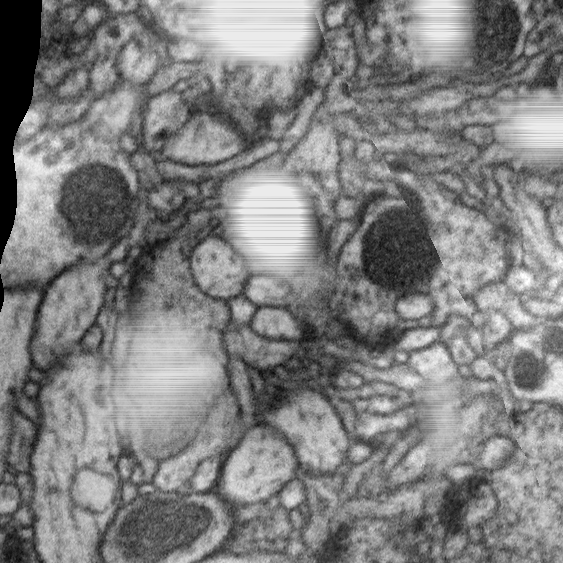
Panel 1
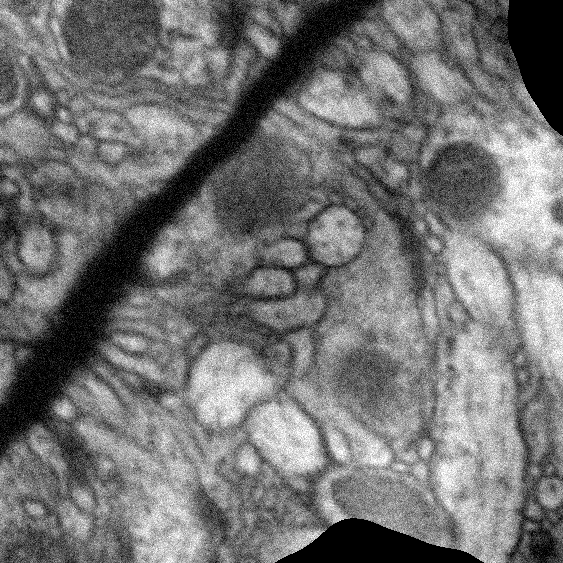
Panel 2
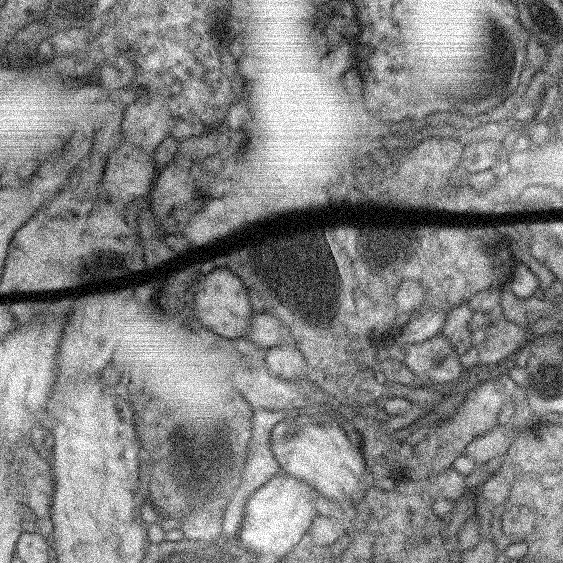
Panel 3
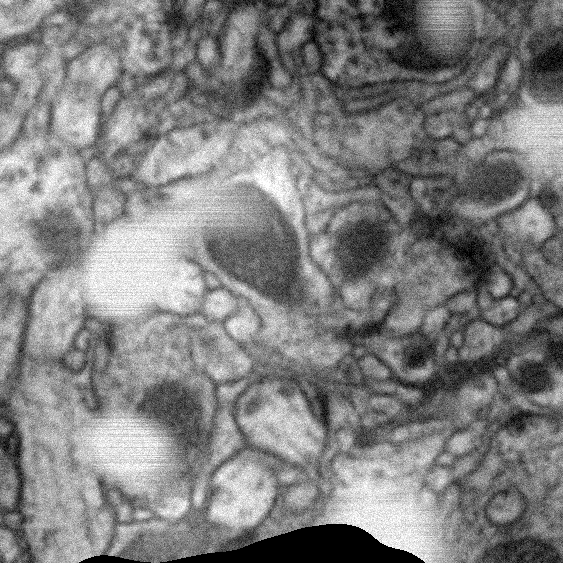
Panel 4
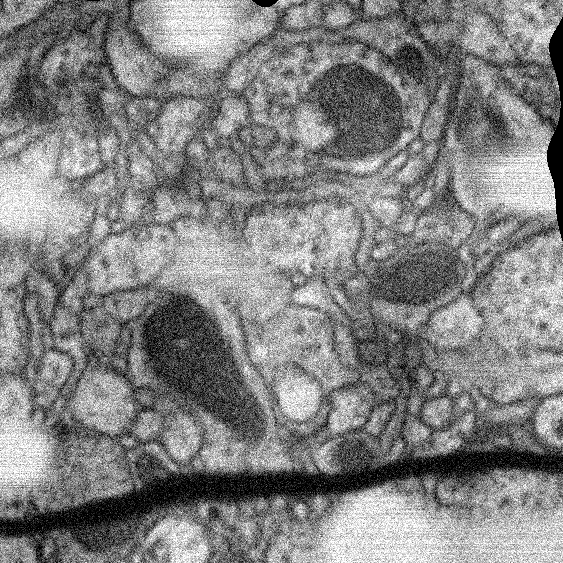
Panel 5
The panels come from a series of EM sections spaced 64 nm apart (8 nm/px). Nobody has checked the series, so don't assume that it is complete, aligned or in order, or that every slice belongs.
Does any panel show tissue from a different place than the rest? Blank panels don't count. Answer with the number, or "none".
none

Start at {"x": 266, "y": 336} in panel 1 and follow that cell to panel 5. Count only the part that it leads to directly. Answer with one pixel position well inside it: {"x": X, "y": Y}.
{"x": 183, "y": 434}

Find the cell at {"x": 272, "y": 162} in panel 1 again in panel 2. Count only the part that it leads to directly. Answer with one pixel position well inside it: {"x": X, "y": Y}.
{"x": 372, "y": 346}

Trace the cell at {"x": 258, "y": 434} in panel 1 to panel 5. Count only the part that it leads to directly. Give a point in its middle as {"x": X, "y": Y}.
{"x": 176, "y": 552}

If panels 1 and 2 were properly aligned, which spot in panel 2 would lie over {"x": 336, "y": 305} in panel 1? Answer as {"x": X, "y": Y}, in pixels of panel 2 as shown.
{"x": 200, "y": 255}

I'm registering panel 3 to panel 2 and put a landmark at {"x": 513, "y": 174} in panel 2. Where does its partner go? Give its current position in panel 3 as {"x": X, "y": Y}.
{"x": 56, "y": 277}

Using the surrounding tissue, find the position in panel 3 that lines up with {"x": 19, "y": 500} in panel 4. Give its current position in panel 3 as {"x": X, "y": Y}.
{"x": 50, "y": 507}

